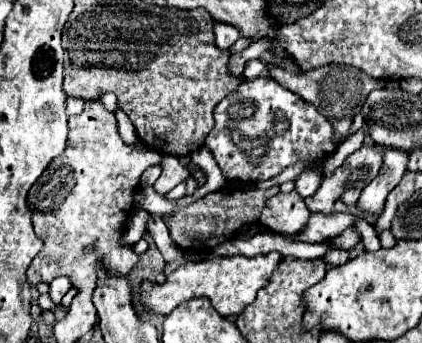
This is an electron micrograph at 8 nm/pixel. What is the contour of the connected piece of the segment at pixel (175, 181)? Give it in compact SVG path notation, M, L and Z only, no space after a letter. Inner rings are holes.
M164 154L161 162L162 173L153 188L165 196L172 188L184 182L190 175L188 169L180 164L178 157Z

